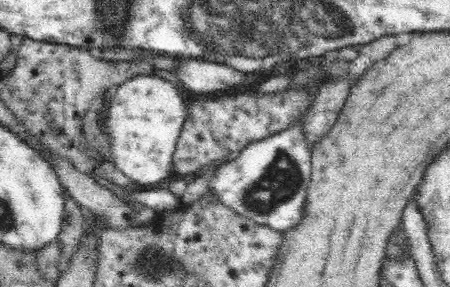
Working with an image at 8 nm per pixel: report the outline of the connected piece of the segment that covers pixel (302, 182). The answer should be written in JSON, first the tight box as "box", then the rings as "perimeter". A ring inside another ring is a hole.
{"box":[208,118,312,232],"perimeter":[[[301,118],[285,130],[251,142],[233,160],[211,169],[208,190],[240,216],[277,232],[287,231],[297,227],[304,216],[305,196],[311,180],[311,156],[312,148],[303,134]]]}

